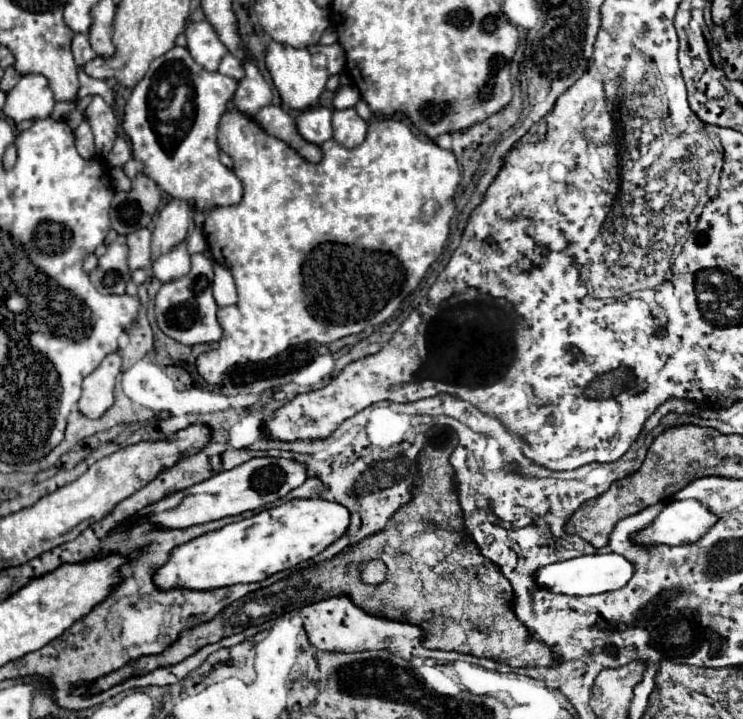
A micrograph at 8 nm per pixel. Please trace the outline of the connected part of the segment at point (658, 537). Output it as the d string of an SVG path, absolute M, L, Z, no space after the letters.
M674 500L668 502L660 516L642 532L634 534L632 538L638 544L668 544L680 546L690 544L702 538L710 526L718 522L718 516L710 512L698 500Z

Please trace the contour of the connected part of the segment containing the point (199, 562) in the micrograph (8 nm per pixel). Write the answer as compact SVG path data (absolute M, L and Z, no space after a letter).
M324 498L288 500L270 510L258 512L246 520L228 524L220 530L198 536L176 546L168 562L156 570L154 582L160 588L212 590L220 586L262 582L280 570L292 568L334 544L350 526L350 510Z

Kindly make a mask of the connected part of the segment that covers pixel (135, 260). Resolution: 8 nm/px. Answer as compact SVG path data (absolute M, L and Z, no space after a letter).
M140 228L128 238L128 266L130 270L138 268L148 268L150 266L150 230Z

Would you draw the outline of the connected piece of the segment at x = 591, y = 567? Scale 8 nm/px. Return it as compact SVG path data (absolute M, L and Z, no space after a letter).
M590 554L578 556L564 562L554 562L536 572L536 582L542 588L548 588L556 594L568 596L590 596L590 594L604 594L626 586L626 582L634 576L634 564L620 554Z

